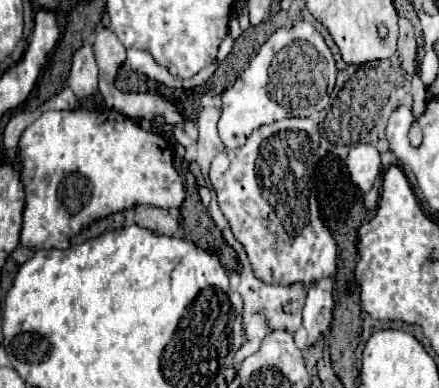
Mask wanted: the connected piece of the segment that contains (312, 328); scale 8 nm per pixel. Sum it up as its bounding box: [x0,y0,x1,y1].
[303,287,333,349]

